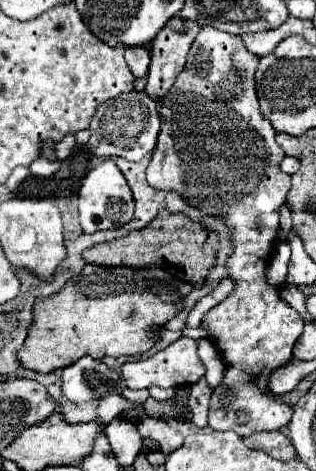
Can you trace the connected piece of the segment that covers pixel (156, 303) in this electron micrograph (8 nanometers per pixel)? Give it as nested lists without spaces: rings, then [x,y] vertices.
[[[89,263],[85,275],[71,279],[61,293],[55,293],[35,305],[35,321],[25,347],[17,353],[25,369],[53,373],[65,369],[75,359],[91,355],[101,357],[133,357],[147,353],[159,339],[157,329],[163,327],[183,309],[183,299],[193,285],[181,277],[171,277],[161,267],[103,267]]]

